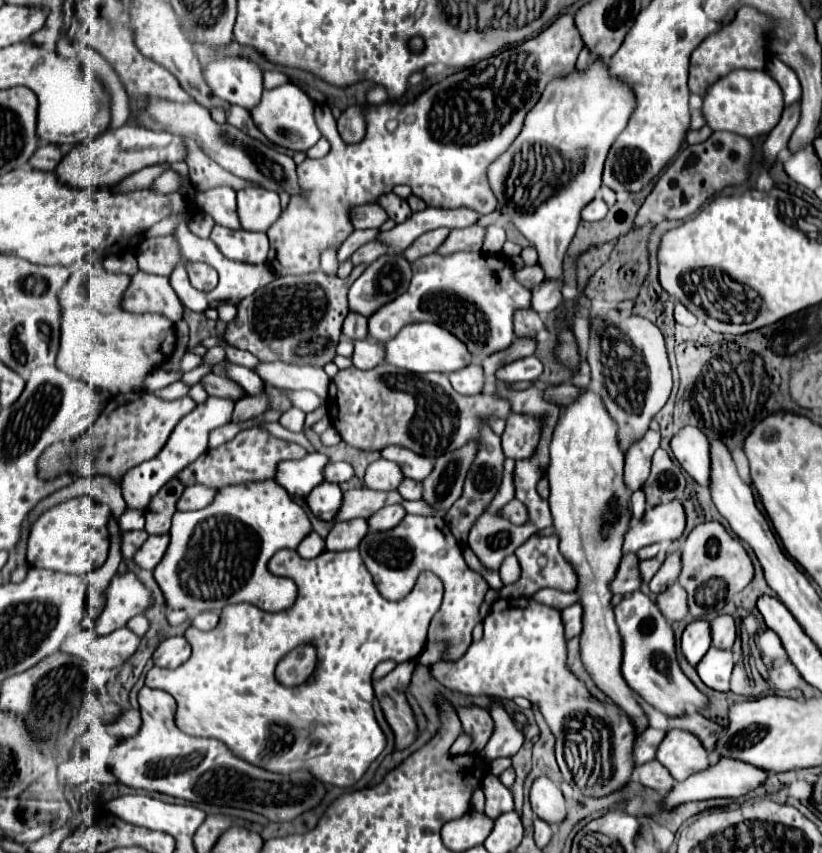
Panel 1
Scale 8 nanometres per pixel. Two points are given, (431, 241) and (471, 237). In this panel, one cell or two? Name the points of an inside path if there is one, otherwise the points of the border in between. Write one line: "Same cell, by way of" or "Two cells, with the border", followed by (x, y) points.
Two cells, with the border (437, 251), (443, 245), (443, 242), (445, 242), (445, 240), (449, 237), (451, 229)

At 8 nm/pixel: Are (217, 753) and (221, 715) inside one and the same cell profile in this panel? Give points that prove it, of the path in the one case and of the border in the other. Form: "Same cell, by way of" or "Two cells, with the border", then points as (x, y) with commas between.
Two cells, with the border (171, 695), (177, 701), (175, 724), (185, 734), (192, 737), (220, 740), (235, 756), (246, 760), (249, 764), (253, 764), (253, 766), (269, 771)

